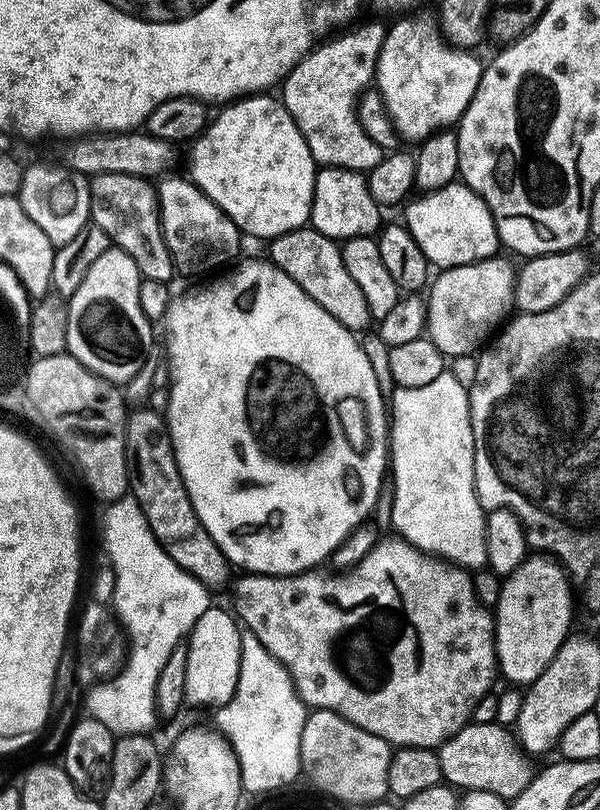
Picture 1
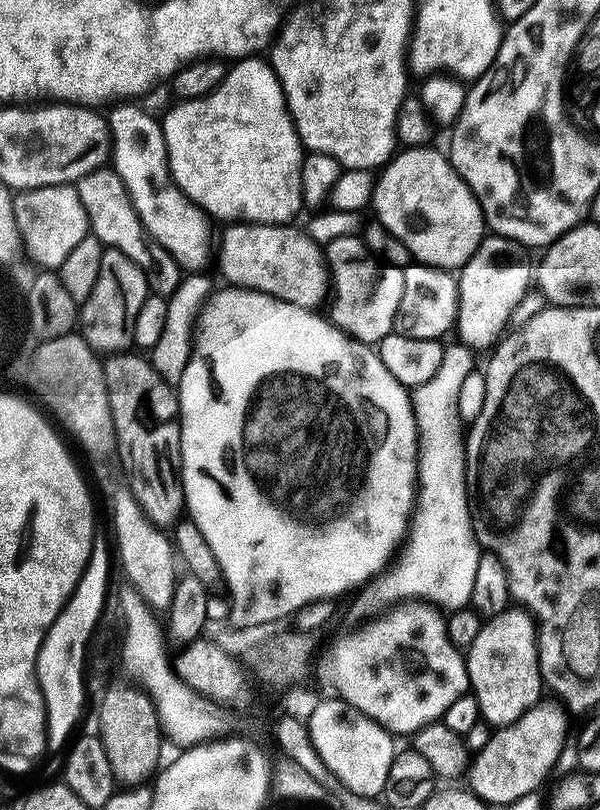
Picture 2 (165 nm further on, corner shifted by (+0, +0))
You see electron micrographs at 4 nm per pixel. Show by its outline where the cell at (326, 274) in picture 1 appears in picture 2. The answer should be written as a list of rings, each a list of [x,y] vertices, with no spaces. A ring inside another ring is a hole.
[[[232,222],[227,225],[224,237],[218,240],[218,264],[220,272],[229,285],[238,288],[249,288],[252,292],[265,292],[279,300],[290,302],[299,308],[319,309],[320,303],[330,296],[330,273],[325,253],[307,231],[292,228],[288,224],[250,224]]]

